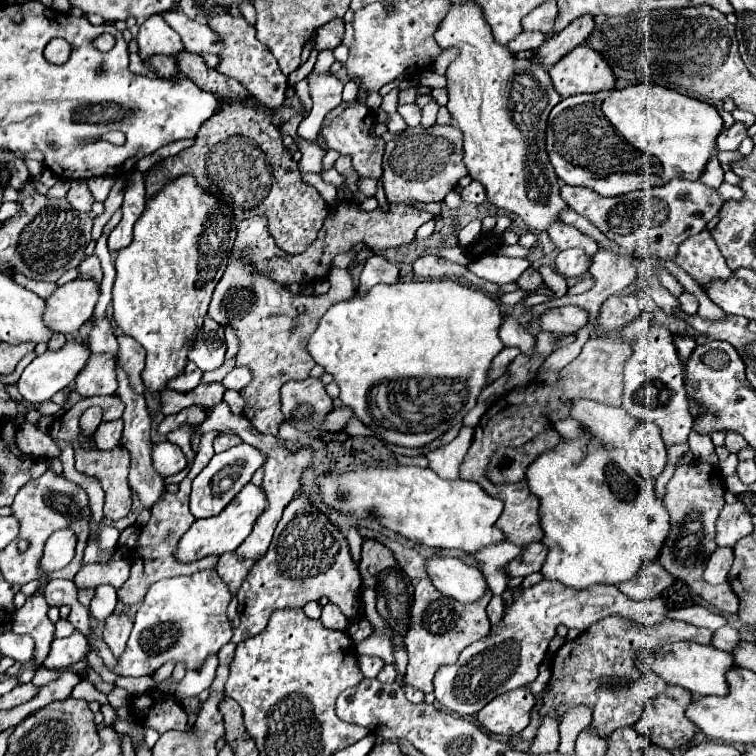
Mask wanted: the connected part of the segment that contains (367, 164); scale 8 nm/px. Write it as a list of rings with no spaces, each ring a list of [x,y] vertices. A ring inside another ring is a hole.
[[[352,105],[348,109],[344,109],[332,123],[330,127],[322,129],[322,135],[328,143],[330,149],[336,149],[340,155],[350,155],[352,157],[352,165],[358,171],[360,177],[372,177],[372,179],[380,179],[382,175],[382,155],[384,155],[384,141],[380,137],[374,135],[374,113],[366,107],[366,105]]]

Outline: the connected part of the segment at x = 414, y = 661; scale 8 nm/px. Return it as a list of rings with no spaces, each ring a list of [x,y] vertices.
[[[420,579],[414,589],[414,601],[410,607],[410,633],[406,633],[404,643],[408,651],[408,669],[404,681],[420,689],[422,693],[432,693],[432,679],[442,665],[454,663],[464,647],[472,645],[474,641],[484,639],[490,633],[490,623],[486,617],[486,605],[492,593],[488,591],[480,601],[462,605],[450,597],[444,597],[430,579]]]

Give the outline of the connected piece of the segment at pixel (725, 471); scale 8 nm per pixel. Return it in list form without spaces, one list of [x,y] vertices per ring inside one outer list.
[[[731,453],[724,463],[720,463],[720,465],[718,465],[718,469],[720,469],[720,474],[725,477],[734,474],[736,472],[737,465],[737,454]]]

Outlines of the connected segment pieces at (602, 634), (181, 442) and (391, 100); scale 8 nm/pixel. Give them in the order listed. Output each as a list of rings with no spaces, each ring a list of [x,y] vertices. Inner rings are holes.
[[[616,615],[594,623],[574,641],[566,641],[554,655],[552,677],[542,691],[542,707],[538,711],[540,719],[556,713],[560,721],[572,707],[584,703],[588,709],[592,709],[590,729],[604,739],[608,739],[614,729],[634,727],[646,703],[662,691],[660,685],[668,685],[662,677],[654,677],[652,685],[648,675],[638,671],[634,659],[638,659],[640,649],[658,649],[674,641],[696,641],[702,645],[712,645],[712,633],[708,629],[674,619],[666,619],[656,627],[638,627]]]
[[[182,427],[169,433],[169,441],[177,444],[186,455],[187,465],[191,466],[195,457],[195,453],[190,448],[190,437],[192,437],[192,427]]]
[[[397,89],[392,90],[387,95],[383,96],[380,108],[388,114],[393,114],[397,111],[399,91]],[[386,105],[386,108],[384,108]]]

